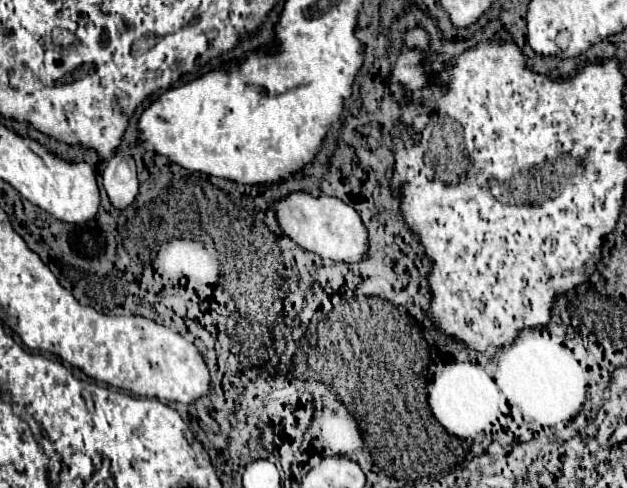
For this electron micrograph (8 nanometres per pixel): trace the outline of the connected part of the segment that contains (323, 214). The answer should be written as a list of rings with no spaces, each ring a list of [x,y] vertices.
[[[299,192],[299,194],[291,194],[289,198],[283,198],[277,202],[277,218],[281,222],[283,232],[293,238],[301,248],[315,252],[317,256],[325,258],[325,260],[333,260],[333,262],[343,262],[343,264],[355,264],[355,262],[363,262],[369,258],[369,232],[359,216],[359,212],[355,208],[351,208],[349,204],[331,198],[331,196],[317,196],[313,198],[311,194]]]

